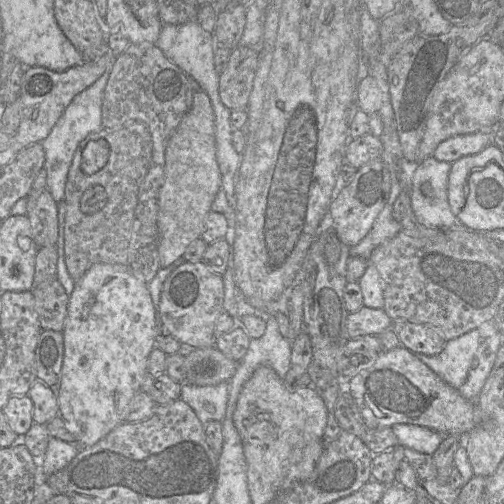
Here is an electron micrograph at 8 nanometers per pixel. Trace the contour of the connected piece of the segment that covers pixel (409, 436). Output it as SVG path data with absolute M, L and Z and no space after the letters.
M398 423L391 428L399 445L429 455L437 450L445 436L433 429L413 424Z

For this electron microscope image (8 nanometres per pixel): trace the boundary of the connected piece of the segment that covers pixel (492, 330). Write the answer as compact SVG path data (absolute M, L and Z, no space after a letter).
M485 321L478 328L446 341L443 350L437 355L414 354L461 396L475 402L494 366L502 342L503 337L494 322Z

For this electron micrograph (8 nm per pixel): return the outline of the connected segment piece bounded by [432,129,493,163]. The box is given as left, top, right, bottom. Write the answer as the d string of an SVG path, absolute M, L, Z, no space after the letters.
M493 129L450 137L436 147L432 156L438 161L452 163L461 157L475 155L493 145L492 133Z

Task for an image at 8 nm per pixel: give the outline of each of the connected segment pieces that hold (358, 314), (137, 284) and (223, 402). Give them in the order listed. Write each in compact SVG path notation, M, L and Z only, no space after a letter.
M362 306L355 312L349 313L346 320L347 332L350 339L365 335L379 335L393 325L393 320L384 309L374 309Z
M107 263L94 264L83 278L75 284L75 289L69 296L68 313L62 333L64 337L64 358L61 370L60 391L58 393L59 415L63 418L68 430L75 436L76 444L80 447L89 447L104 438L116 426L125 421L132 398L139 391L142 391L141 384L145 375L148 373L148 359L151 351L156 346L157 334L154 306L148 284L136 278L129 266Z
M229 381L205 386L183 383L181 390L180 398L194 410L197 417L204 425L212 420L223 421L229 400Z

